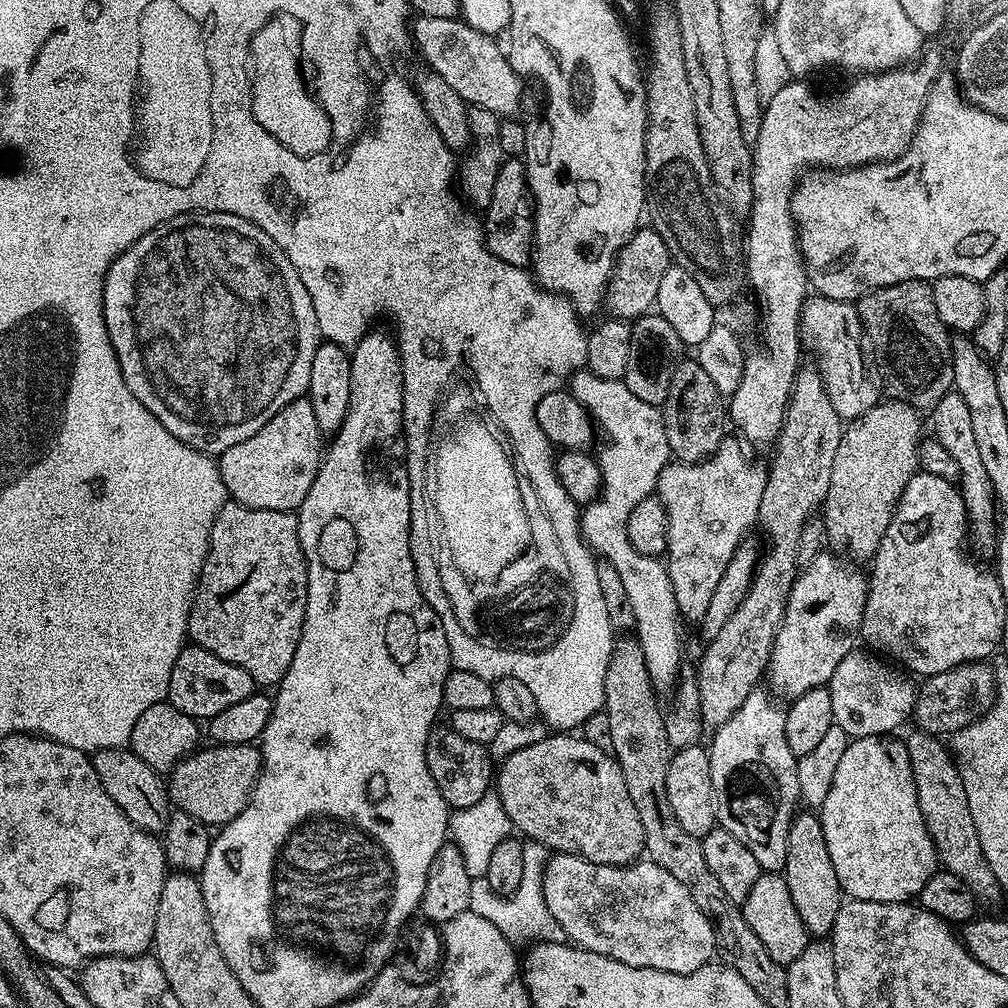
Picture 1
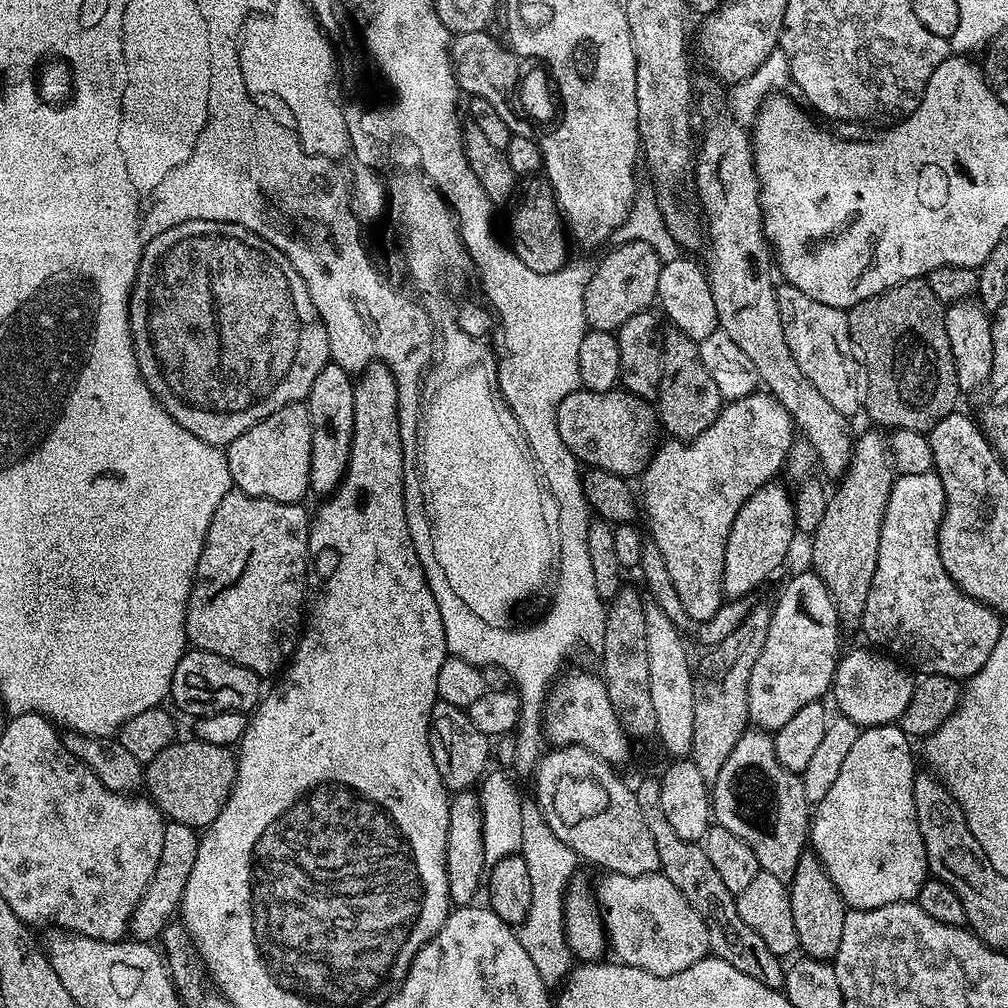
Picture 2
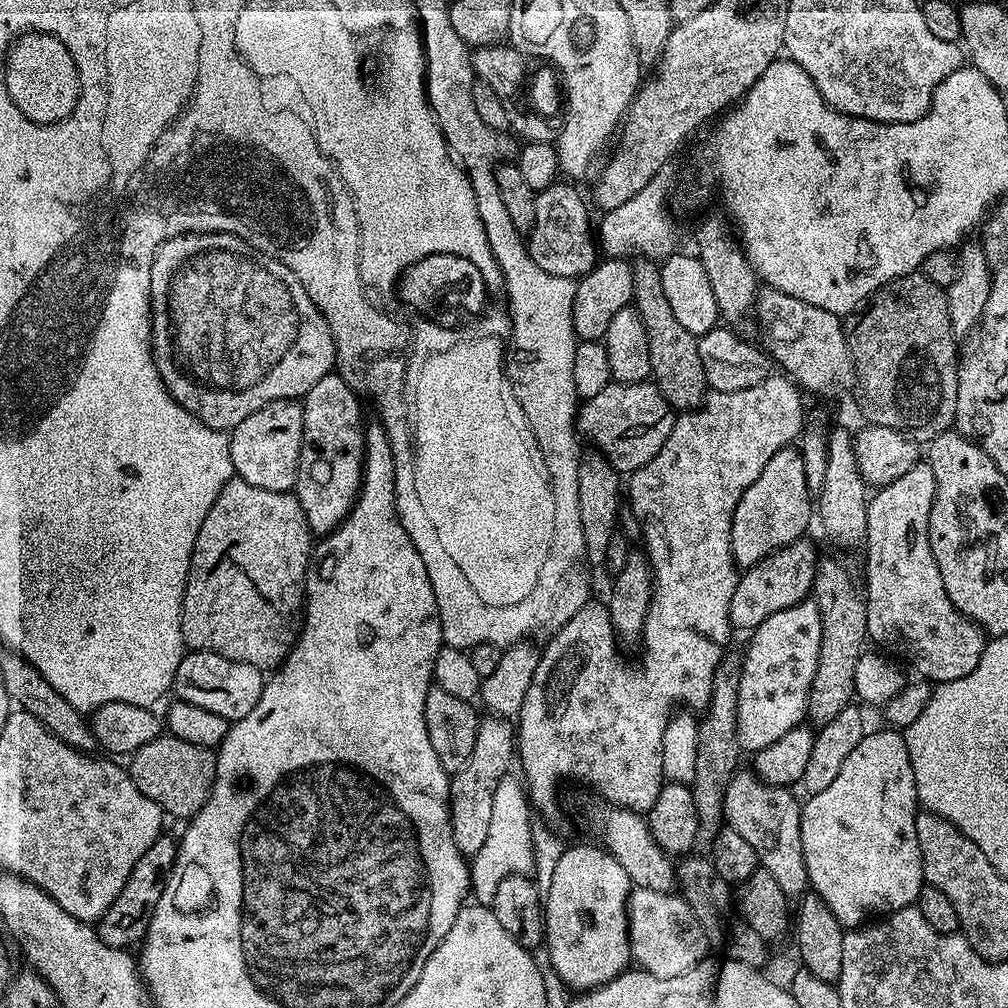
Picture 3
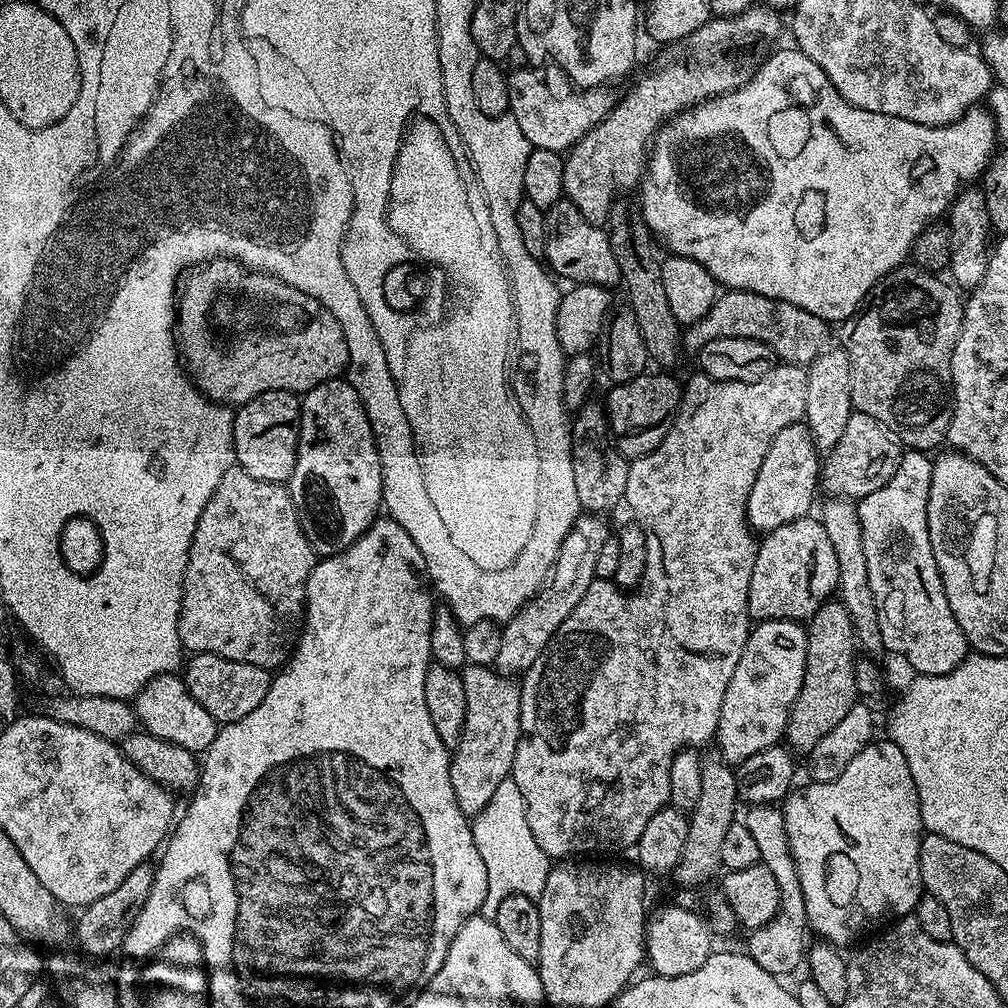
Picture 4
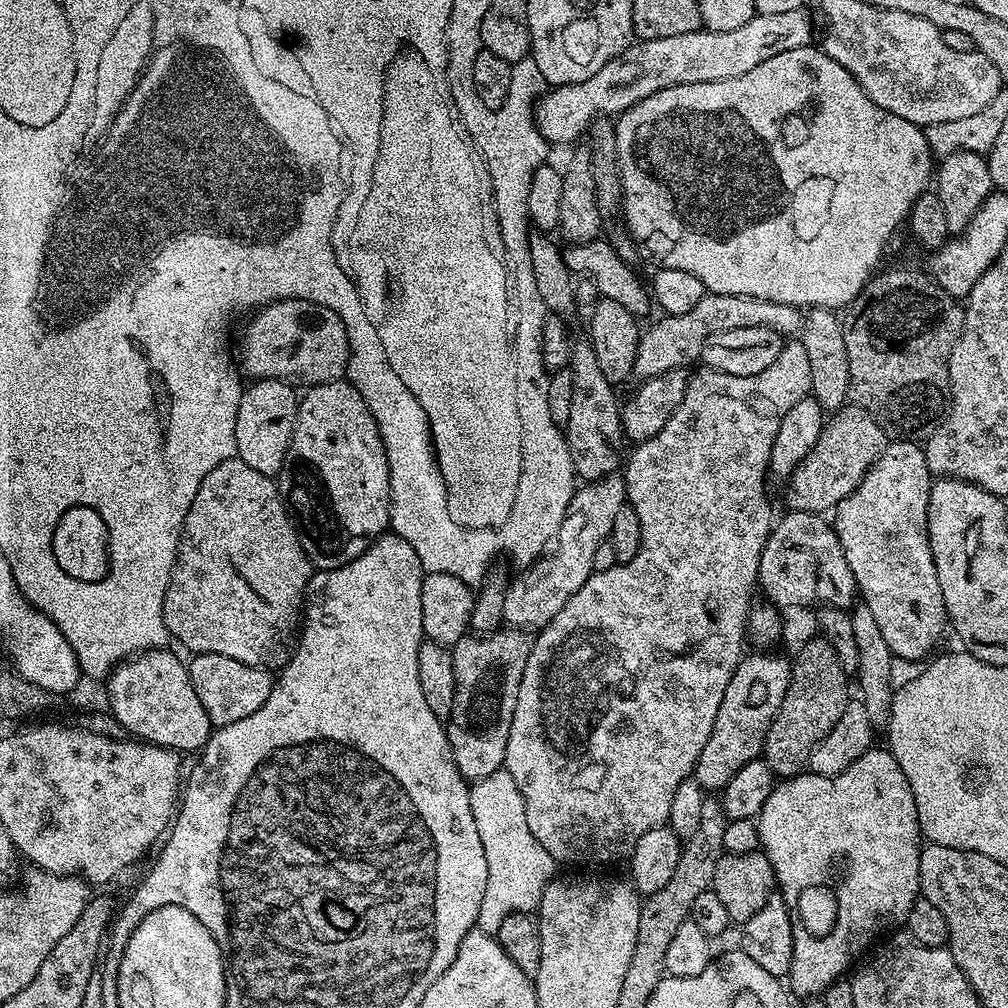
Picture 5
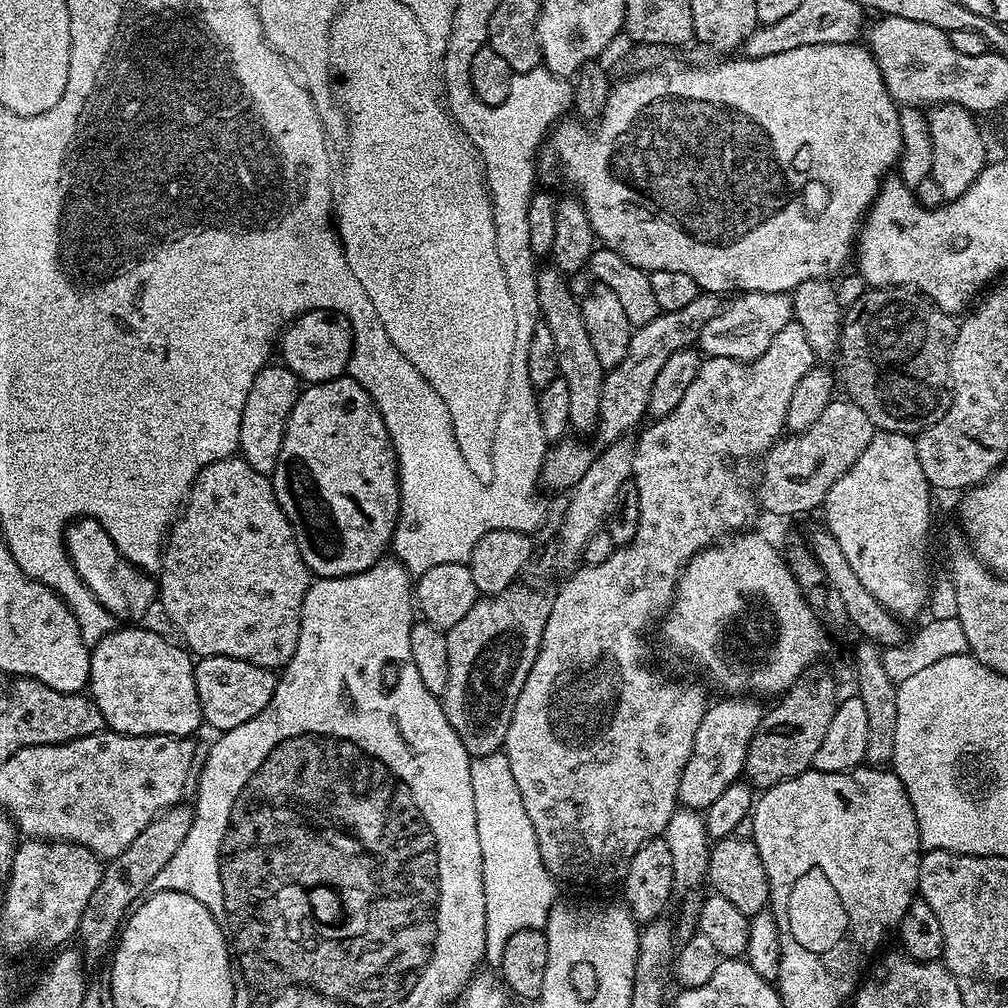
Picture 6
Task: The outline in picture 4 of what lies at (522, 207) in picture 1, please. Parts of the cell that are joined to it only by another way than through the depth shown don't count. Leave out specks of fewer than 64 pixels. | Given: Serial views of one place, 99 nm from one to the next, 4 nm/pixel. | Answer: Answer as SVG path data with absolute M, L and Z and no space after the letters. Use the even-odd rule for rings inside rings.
M561 198L554 207L547 209L543 259L561 281L564 279L572 284L597 284L606 289L611 289L612 284L621 283L618 262L615 261L607 231L601 225L591 224L582 218L578 208L567 198Z

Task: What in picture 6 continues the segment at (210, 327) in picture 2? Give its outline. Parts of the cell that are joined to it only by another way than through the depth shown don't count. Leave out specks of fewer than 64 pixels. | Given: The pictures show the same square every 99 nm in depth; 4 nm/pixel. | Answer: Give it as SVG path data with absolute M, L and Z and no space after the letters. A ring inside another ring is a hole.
M328 308L310 310L296 317L284 329L278 340L278 356L284 367L301 381L308 384L321 384L345 375L348 359L352 353L353 335L354 324L349 317L332 312Z

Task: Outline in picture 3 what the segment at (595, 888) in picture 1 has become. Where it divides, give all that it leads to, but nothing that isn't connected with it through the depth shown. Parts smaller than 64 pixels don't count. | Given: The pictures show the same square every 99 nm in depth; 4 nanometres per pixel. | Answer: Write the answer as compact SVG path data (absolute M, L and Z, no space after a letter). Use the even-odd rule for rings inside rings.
M633 887L632 893L628 896L628 937L632 947L633 961L643 971L658 978L678 978L678 974L686 974L686 970L702 963L707 957L704 955L710 952L706 934L702 930L698 918L694 918L694 910L690 910L684 897L676 892Z

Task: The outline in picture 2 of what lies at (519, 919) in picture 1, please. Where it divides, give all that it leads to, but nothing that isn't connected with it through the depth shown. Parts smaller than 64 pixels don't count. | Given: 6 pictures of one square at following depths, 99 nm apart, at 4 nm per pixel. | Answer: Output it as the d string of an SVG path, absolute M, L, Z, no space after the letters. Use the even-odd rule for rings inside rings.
M523 799L521 804L522 846L519 853L530 873L531 902L530 911L516 933L522 942L522 948L533 959L542 982L549 988L556 988L567 979L574 964L574 957L565 936L564 891L573 879L573 872L580 859L574 854L574 850L546 825L544 815L535 799Z

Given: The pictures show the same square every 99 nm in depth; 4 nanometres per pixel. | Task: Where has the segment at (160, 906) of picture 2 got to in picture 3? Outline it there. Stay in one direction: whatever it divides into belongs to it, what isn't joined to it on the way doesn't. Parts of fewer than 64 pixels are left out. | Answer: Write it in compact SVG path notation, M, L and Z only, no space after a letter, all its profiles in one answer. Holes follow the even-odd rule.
M161 834L154 842L154 846L150 846L150 850L146 850L146 854L142 854L142 858L134 866L132 876L126 882L122 894L95 925L96 932L102 938L102 942L106 942L106 946L131 949L132 944L139 945L148 935L148 927L156 918L158 900L164 896L166 882L170 878L172 867L176 862L177 849L178 844L175 839L171 840L168 834Z

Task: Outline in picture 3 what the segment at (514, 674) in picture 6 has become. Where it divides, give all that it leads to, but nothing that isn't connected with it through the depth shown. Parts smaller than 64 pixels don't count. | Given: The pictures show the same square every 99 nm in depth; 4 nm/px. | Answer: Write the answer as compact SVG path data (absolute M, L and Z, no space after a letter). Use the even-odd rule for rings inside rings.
M485 715L478 726L478 738L474 740L470 762L454 773L448 785L448 817L452 820L452 833L458 850L466 858L473 858L478 850L482 850L490 830L494 790L498 790L498 782L513 771L517 756L518 732L513 721L502 716Z

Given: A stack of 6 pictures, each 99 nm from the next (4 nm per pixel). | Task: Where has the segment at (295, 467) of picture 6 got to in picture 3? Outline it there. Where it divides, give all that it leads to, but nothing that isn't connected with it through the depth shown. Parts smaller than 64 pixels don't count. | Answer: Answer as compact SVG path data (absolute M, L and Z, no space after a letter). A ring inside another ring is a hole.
M330 374L326 378L322 378L322 382L318 382L318 386L314 386L304 395L302 403L304 405L304 437L300 447L300 461L298 462L294 494L302 506L302 514L306 514L306 522L312 527L313 533L317 537L323 538L331 534L348 517L350 510L356 505L356 499L360 497L360 482L364 479L364 430L366 419L364 420L364 412L360 409L360 404L362 405L361 397L357 396L356 391L339 374Z

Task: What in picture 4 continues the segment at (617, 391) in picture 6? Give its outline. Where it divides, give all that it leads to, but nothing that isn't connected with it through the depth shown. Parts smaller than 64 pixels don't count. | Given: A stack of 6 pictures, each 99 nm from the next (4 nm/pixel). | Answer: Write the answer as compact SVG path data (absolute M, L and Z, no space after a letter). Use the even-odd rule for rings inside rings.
M724 290L717 295L714 306L701 320L687 325L682 340L687 351L689 348L692 354L699 353L700 348L706 346L706 342L718 338L760 340L775 354L777 361L807 366L819 352L825 351L829 343L828 328L825 320L790 302L766 298L753 292Z

